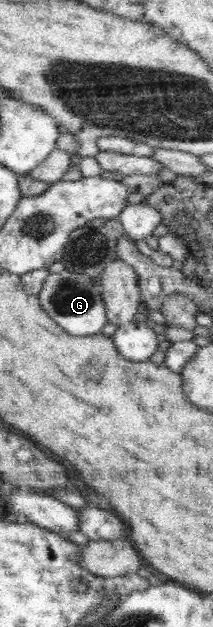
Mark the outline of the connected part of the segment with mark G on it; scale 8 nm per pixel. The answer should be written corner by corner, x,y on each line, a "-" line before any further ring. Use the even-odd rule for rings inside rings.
66,268
60,274
50,273
38,295
44,312
68,334
74,336
98,334
108,323
106,307
102,300
101,285
98,280
94,280
88,275
78,274

